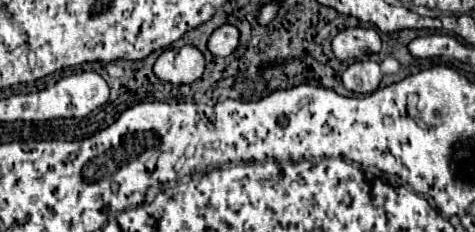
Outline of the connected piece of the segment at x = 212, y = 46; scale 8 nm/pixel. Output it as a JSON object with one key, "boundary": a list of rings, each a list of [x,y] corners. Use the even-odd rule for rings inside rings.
{"boundary":[[[222,25],[210,35],[208,49],[216,57],[228,57],[238,47],[238,39],[240,39],[240,33],[234,25]]]}

